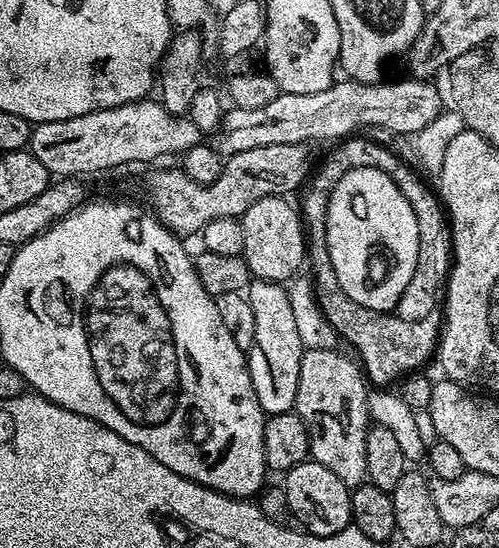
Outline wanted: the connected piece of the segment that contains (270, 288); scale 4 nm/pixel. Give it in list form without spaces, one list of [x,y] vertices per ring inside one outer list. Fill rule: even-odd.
[[[251,279],[248,289],[250,305],[256,314],[256,338],[248,349],[248,363],[252,386],[256,390],[256,398],[267,417],[291,411],[296,402],[296,390],[300,386],[300,362],[304,345],[296,330],[296,321],[292,319],[292,302],[288,302],[288,291],[282,284],[273,284],[270,280]]]

